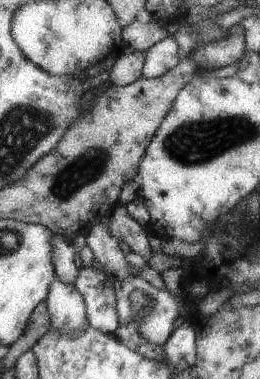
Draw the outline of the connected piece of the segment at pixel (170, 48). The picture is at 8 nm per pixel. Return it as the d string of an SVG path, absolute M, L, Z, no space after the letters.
M170 34L144 51L144 64L140 70L141 77L158 77L170 70L180 59L176 40Z

